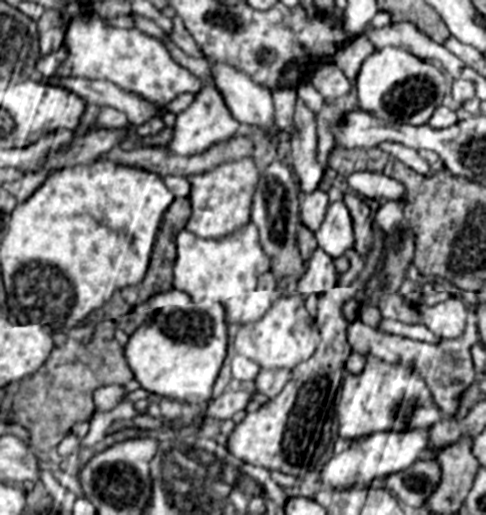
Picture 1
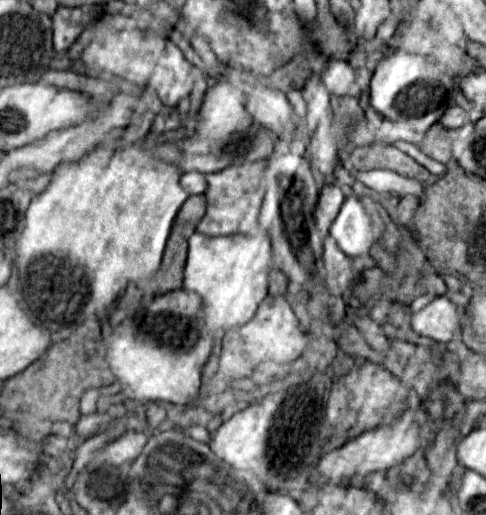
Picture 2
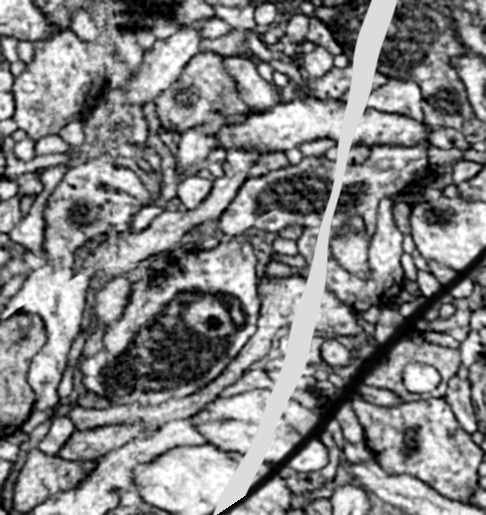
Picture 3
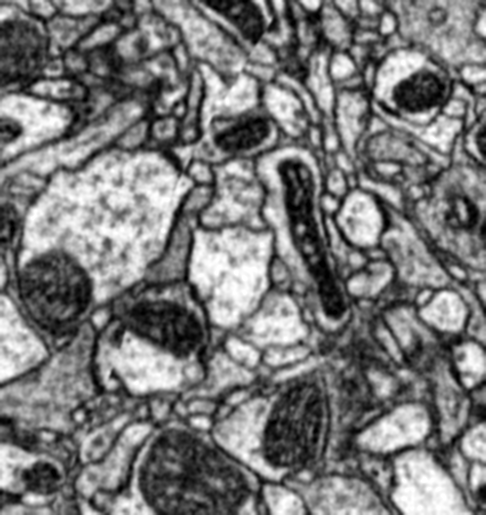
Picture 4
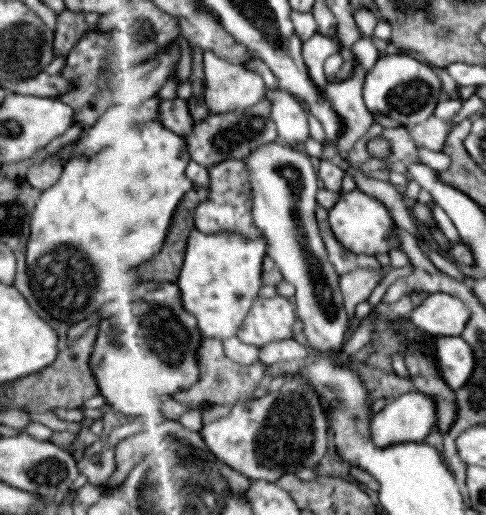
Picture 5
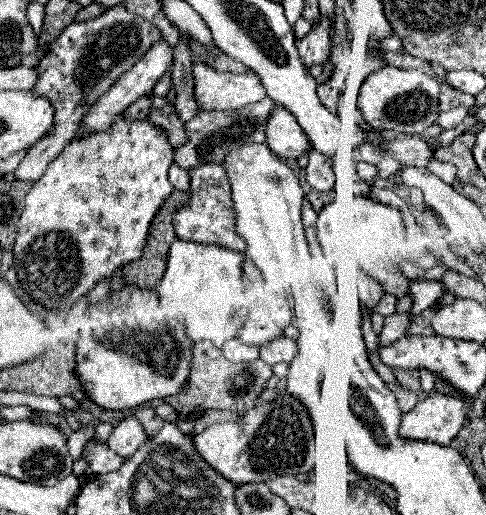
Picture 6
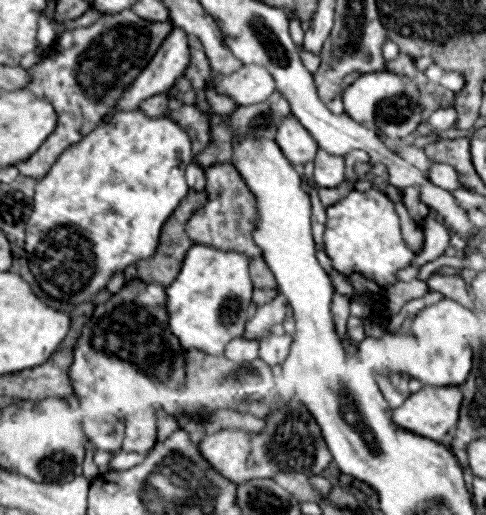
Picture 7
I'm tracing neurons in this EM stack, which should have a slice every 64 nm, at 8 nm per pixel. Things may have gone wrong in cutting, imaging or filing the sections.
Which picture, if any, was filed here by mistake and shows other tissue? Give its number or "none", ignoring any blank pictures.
3

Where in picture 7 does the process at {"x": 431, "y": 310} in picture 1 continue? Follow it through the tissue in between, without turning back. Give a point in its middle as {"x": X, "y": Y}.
{"x": 447, "y": 325}

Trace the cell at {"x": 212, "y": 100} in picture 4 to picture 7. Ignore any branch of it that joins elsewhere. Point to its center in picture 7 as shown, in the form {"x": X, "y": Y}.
{"x": 252, "y": 85}

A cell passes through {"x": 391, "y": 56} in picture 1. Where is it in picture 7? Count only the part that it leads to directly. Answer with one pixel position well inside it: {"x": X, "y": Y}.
{"x": 389, "y": 104}

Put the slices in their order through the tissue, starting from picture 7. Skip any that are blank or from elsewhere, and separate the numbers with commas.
7, 6, 5, 4, 2, 1

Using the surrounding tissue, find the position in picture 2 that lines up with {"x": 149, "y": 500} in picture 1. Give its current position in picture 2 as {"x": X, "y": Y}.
{"x": 136, "y": 501}

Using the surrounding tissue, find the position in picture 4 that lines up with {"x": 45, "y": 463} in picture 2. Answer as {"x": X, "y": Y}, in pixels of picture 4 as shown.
{"x": 41, "y": 472}

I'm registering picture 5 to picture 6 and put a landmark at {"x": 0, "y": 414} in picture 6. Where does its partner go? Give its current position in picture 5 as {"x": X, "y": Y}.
{"x": 8, "y": 423}

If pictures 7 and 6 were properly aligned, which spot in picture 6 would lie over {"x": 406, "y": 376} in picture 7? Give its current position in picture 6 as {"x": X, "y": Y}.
{"x": 420, "y": 378}

